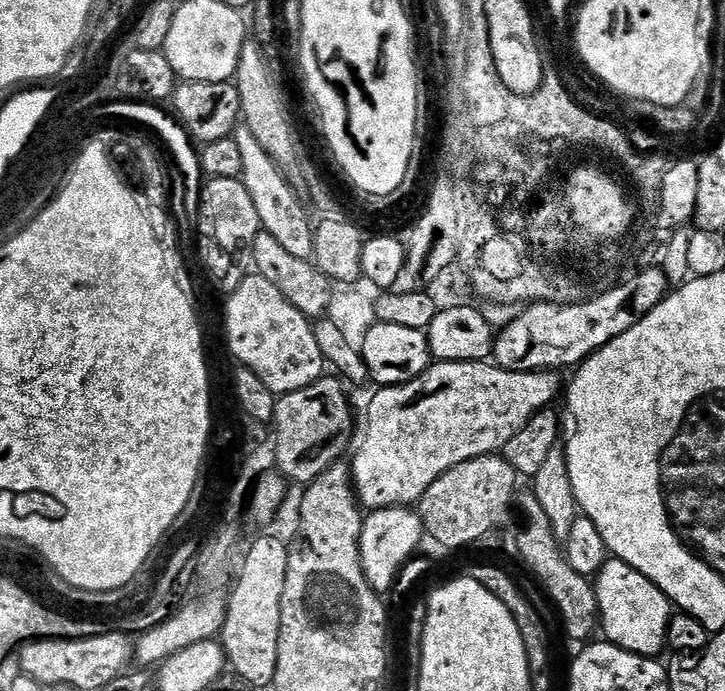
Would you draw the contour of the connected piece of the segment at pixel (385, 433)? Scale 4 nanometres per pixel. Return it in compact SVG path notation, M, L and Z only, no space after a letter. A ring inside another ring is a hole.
M446 360L433 363L428 371L408 384L389 384L377 387L375 389L377 392L373 394L372 401L368 404L368 433L365 434L364 441L361 442L360 449L356 452L356 457L350 460L352 486L356 490L357 501L368 510L407 508L419 505L420 500L430 490L430 486L434 486L434 482L438 482L444 474L479 456L491 456L499 453L506 446L506 442L510 442L510 438L514 438L514 434L518 434L518 430L525 428L543 408L549 407L553 403L552 399L560 392L560 380L556 376L559 375L552 370L547 372L511 372L495 363L483 360Z

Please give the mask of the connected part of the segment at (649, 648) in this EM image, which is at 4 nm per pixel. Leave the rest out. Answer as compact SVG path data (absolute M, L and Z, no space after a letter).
M610 558L605 562L603 570L594 577L594 587L600 607L600 628L602 636L604 632L603 639L607 643L616 644L622 650L639 656L653 658L659 657L660 651L665 651L670 618L674 615L674 605L666 598L666 594L662 594L662 590L658 590L658 586L654 586L654 582L650 582L650 578L638 574L638 570L634 570L626 562Z

